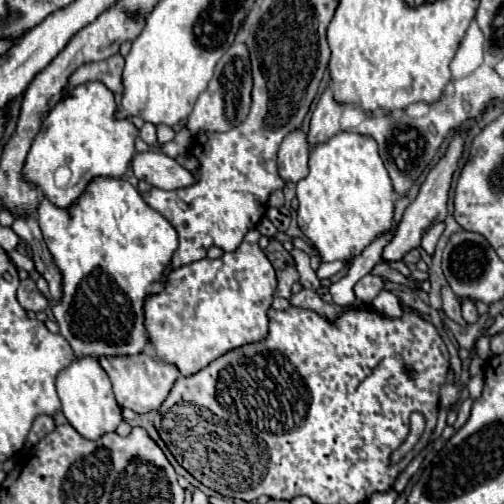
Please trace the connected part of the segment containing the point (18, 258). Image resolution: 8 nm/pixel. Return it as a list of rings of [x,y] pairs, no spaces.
[[[10,251],[10,261],[16,265],[16,269],[26,269],[26,271],[34,270],[34,261],[32,257],[28,255],[22,255],[18,251]]]

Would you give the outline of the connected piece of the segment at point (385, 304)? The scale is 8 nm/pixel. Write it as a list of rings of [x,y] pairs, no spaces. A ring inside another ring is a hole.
[[[382,291],[382,293],[372,301],[372,307],[374,307],[380,315],[384,315],[384,317],[388,317],[388,319],[398,319],[398,317],[402,317],[400,301],[398,301],[396,295],[392,295],[390,291]]]

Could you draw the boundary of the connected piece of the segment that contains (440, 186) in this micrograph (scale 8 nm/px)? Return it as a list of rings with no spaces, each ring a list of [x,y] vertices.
[[[456,135],[448,147],[448,153],[444,155],[444,159],[440,159],[440,163],[428,173],[428,179],[424,181],[418,197],[414,199],[414,203],[406,209],[402,221],[396,225],[396,237],[392,237],[392,241],[388,243],[388,249],[384,249],[384,261],[392,263],[392,261],[402,261],[404,255],[412,249],[420,247],[422,237],[426,235],[428,227],[432,227],[434,223],[440,223],[446,219],[446,203],[448,203],[448,189],[450,189],[450,181],[452,181],[452,173],[456,169],[458,157],[462,155],[462,145],[464,145],[464,135]]]

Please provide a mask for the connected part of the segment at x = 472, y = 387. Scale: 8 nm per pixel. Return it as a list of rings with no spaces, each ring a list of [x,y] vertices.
[[[476,375],[468,381],[468,391],[470,391],[470,399],[478,399],[480,393],[482,393],[482,387],[484,387],[484,377],[482,375]]]

